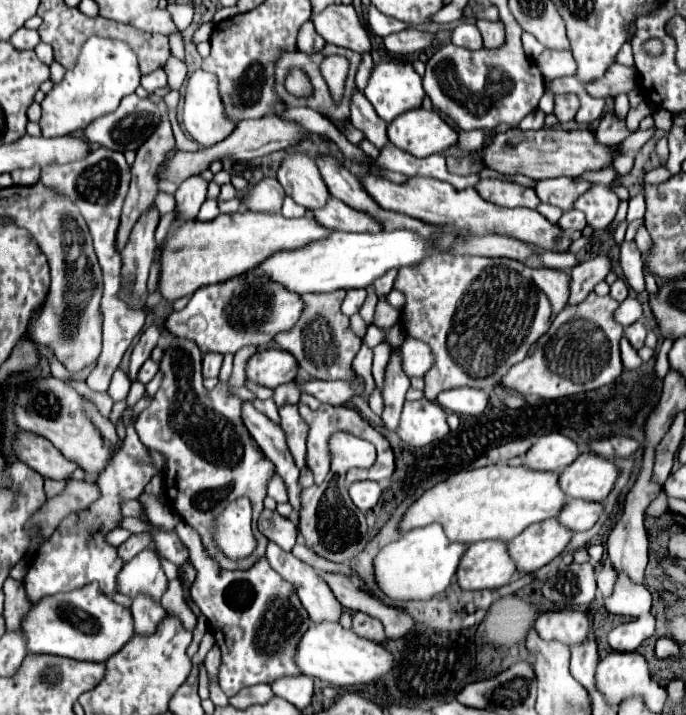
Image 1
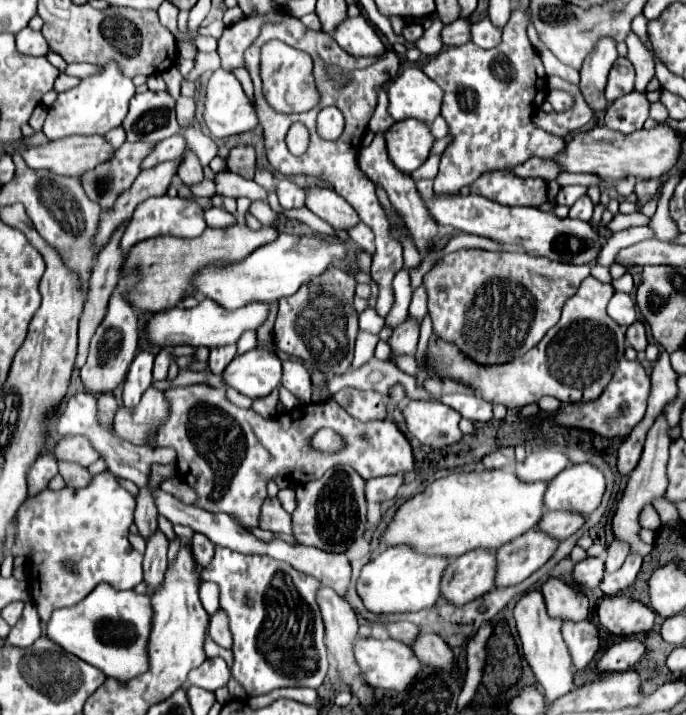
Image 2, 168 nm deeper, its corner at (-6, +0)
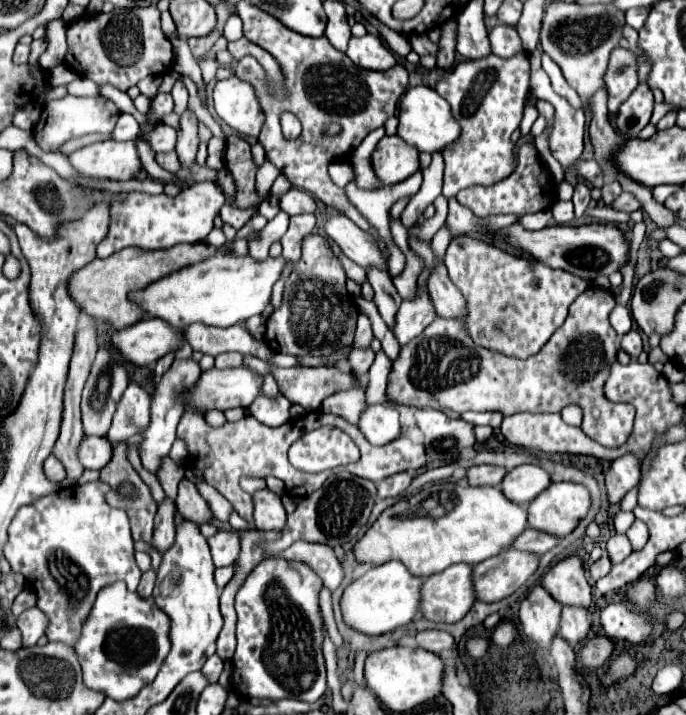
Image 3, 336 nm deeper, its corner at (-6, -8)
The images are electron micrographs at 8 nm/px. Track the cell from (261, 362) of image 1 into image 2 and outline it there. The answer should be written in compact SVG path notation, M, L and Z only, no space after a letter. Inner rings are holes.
M250 349L232 359L222 373L228 387L258 399L270 395L282 383L282 359L266 349Z

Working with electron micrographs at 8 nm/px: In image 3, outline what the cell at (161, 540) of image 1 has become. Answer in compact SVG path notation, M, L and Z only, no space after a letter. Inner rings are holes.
M222 531L208 539L208 545L212 549L212 559L216 567L234 565L240 553L240 531Z

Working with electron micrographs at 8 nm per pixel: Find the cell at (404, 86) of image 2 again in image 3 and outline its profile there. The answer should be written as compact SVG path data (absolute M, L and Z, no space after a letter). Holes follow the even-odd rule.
M418 85L410 87L402 99L400 99L400 127L398 127L398 137L402 137L406 143L414 145L418 151L428 151L428 153L442 153L448 145L452 145L460 137L460 125L452 117L452 111L434 89Z

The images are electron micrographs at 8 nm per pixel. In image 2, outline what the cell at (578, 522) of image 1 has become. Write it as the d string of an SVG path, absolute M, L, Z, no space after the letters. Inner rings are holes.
M546 511L538 525L542 531L548 531L548 535L564 541L586 525L586 515L574 511Z

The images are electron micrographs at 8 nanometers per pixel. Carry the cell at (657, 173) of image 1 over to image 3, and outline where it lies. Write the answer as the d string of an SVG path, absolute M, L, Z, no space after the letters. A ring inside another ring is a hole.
M624 191L616 201L612 201L612 205L610 205L610 207L612 207L612 209L618 209L618 211L632 213L632 211L640 209L640 203L636 201L636 197L632 197L632 195L628 195L628 193Z

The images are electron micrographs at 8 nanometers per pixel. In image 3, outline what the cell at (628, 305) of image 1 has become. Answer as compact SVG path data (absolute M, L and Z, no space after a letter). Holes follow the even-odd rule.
M616 305L614 311L610 313L610 323L612 323L614 331L618 333L618 337L624 337L632 329L632 315L630 315L628 307Z

